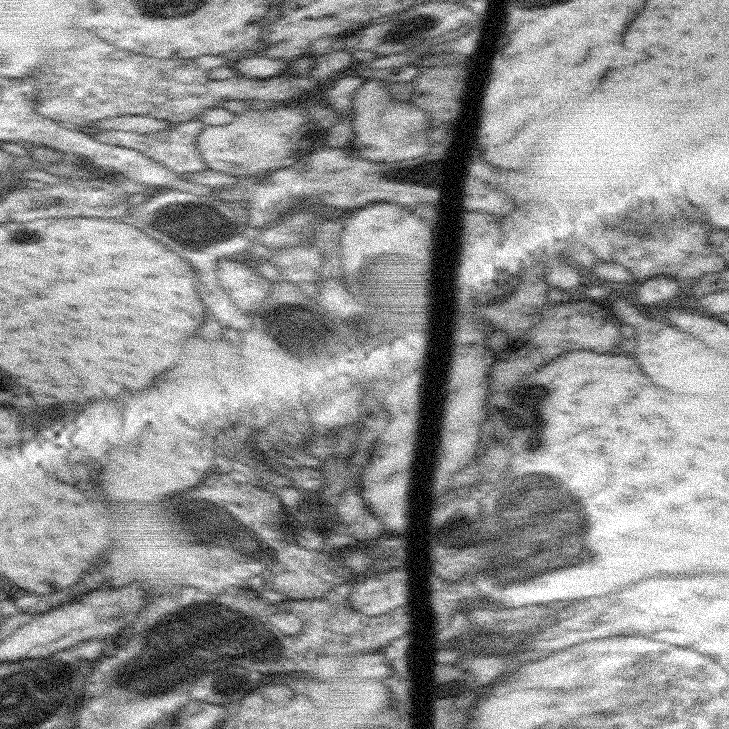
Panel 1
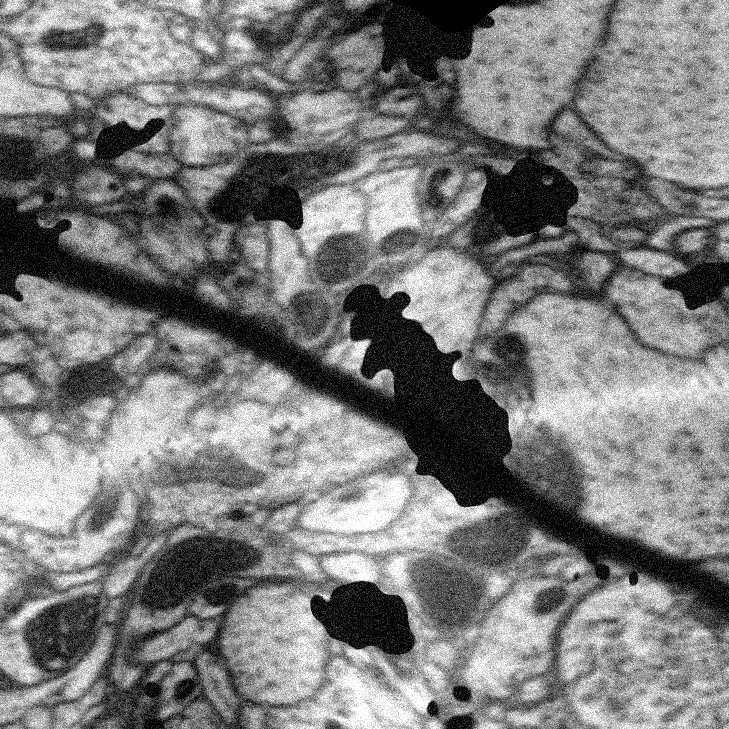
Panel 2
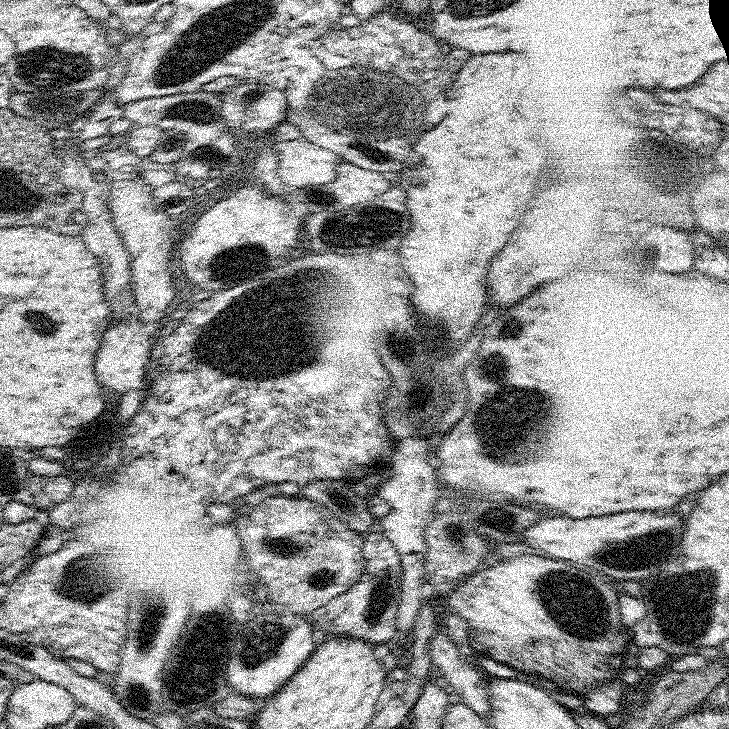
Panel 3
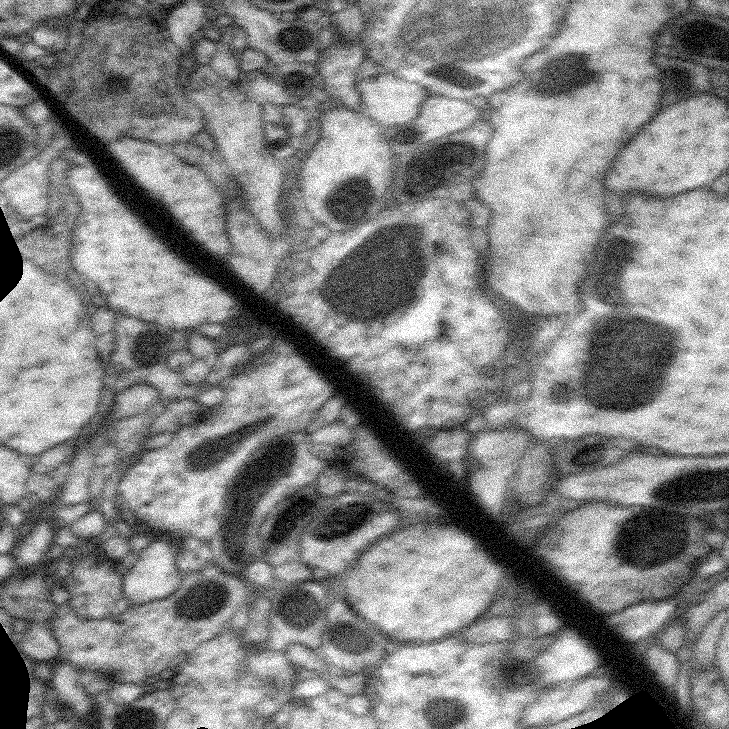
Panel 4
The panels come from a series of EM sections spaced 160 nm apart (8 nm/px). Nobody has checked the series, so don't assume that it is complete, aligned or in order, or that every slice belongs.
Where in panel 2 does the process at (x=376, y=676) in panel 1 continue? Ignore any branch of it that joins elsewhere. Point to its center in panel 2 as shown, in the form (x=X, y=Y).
(x=355, y=569)

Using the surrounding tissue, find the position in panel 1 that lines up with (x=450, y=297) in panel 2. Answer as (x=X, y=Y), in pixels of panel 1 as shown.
(x=465, y=340)

